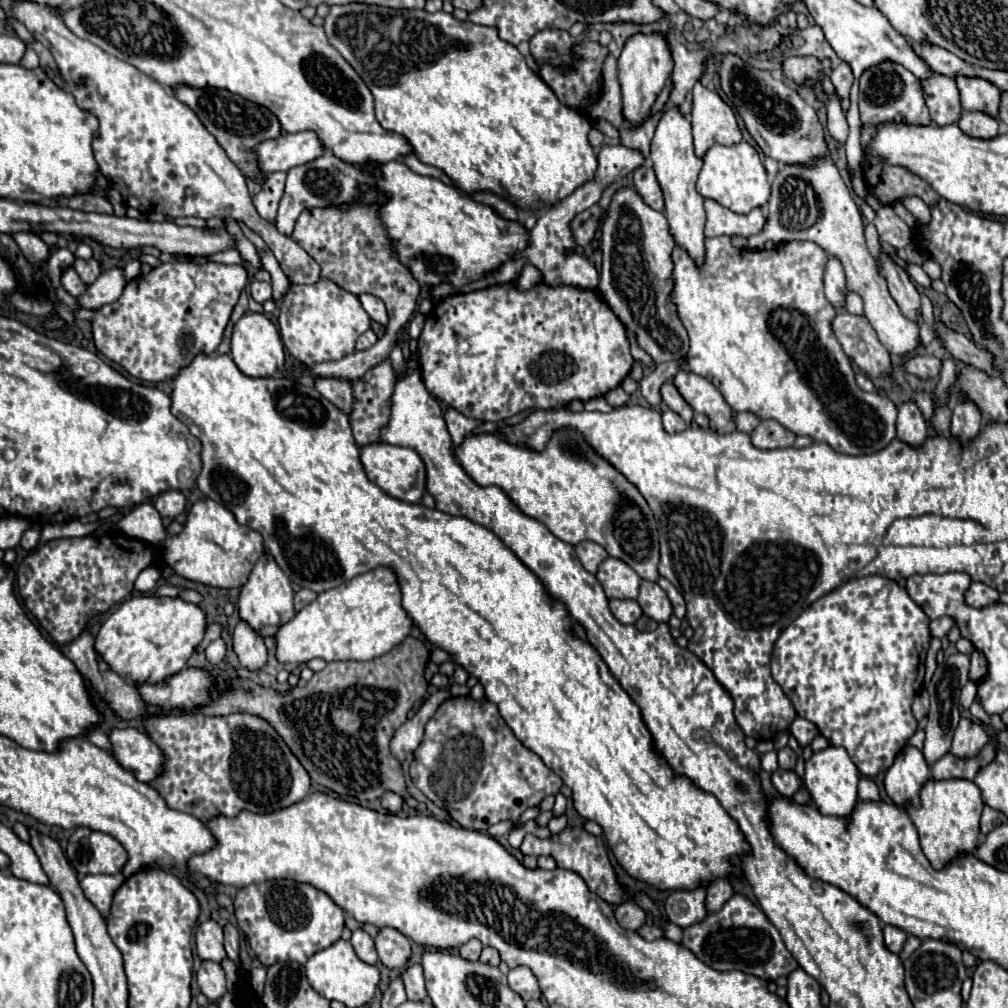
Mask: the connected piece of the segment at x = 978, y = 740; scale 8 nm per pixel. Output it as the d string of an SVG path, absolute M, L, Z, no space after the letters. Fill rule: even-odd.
M961 718L959 726L955 728L951 752L955 756L977 756L977 752L989 742L989 734L985 726L977 724L975 720Z

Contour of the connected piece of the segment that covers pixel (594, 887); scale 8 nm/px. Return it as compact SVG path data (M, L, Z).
M565 828L559 836L553 836L549 840L539 840L533 834L527 834L521 848L519 848L525 856L553 856L557 866L561 868L569 868L573 872L577 872L589 886L589 890L597 896L601 896L605 902L609 904L621 904L623 900L623 888L617 884L615 872L611 868L611 862L607 858L607 850L605 844L601 842L601 838L587 834L583 828Z

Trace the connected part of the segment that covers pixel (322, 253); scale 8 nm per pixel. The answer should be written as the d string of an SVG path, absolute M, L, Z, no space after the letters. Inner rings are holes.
M361 184L359 190L363 192L363 198L353 204L311 208L301 212L291 238L321 266L323 278L333 280L337 286L345 288L351 294L371 294L381 298L389 312L389 324L383 338L377 340L375 346L363 352L353 352L337 362L323 362L307 368L313 376L337 376L345 380L357 380L367 370L381 364L397 344L399 330L411 320L421 292L421 284L413 278L411 270L403 266L399 258L395 258L397 248L379 218L379 206L387 202L387 196L377 186L369 184Z

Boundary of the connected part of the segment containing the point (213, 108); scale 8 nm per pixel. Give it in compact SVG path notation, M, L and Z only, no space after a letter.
M179 84L179 86L173 86L171 90L179 102L187 104L197 114L201 124L219 142L225 154L245 172L245 176L257 182L265 180L265 174L257 168L253 160L251 148L267 138L277 138L281 134L281 124L273 112L269 112L265 106L249 102L243 96L233 94L229 90L221 90L221 88L193 88L187 84Z

